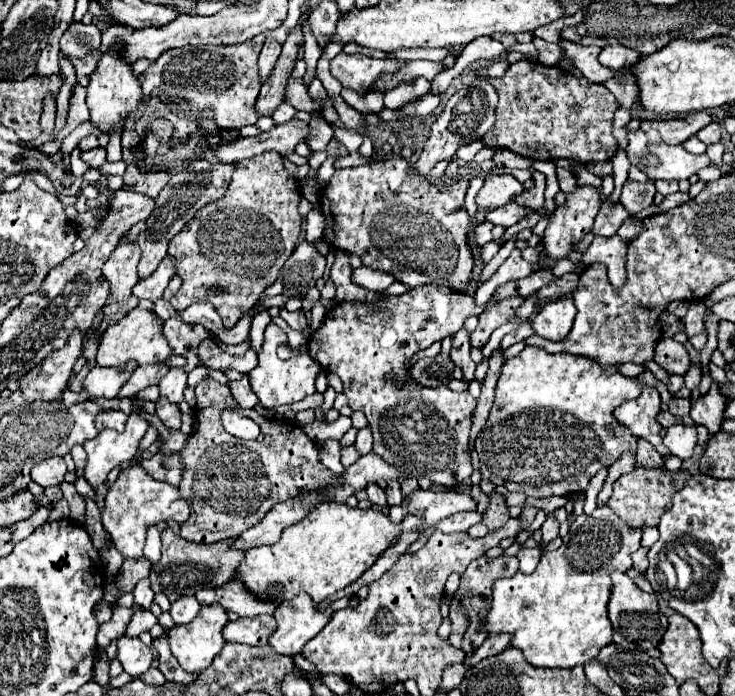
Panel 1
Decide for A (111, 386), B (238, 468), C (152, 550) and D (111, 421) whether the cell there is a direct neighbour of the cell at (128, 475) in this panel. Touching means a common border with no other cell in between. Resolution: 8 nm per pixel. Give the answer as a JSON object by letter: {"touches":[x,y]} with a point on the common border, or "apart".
{"A":"apart","B":{"touches":[186,502]},"C":{"touches":[145,537]},"D":"apart"}

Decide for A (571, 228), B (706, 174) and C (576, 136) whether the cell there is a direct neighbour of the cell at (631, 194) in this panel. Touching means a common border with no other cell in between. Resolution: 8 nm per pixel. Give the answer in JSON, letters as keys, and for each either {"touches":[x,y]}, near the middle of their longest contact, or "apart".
{"A":"apart","B":"apart","C":"apart"}

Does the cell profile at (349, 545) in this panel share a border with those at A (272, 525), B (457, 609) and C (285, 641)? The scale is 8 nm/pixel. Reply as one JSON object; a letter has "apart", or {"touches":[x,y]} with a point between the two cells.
{"A":{"touches":[283,528]},"B":"apart","C":{"touches":[299,594]}}

